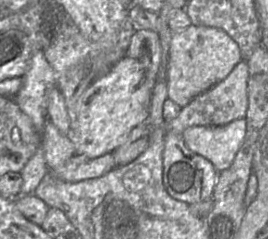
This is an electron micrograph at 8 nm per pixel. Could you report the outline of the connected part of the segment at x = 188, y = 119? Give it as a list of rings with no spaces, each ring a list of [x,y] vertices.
[[[241,59],[223,80],[194,97],[173,120],[165,122],[166,131],[181,135],[191,126],[220,126],[245,118],[248,107],[247,80],[248,65],[246,60]]]

